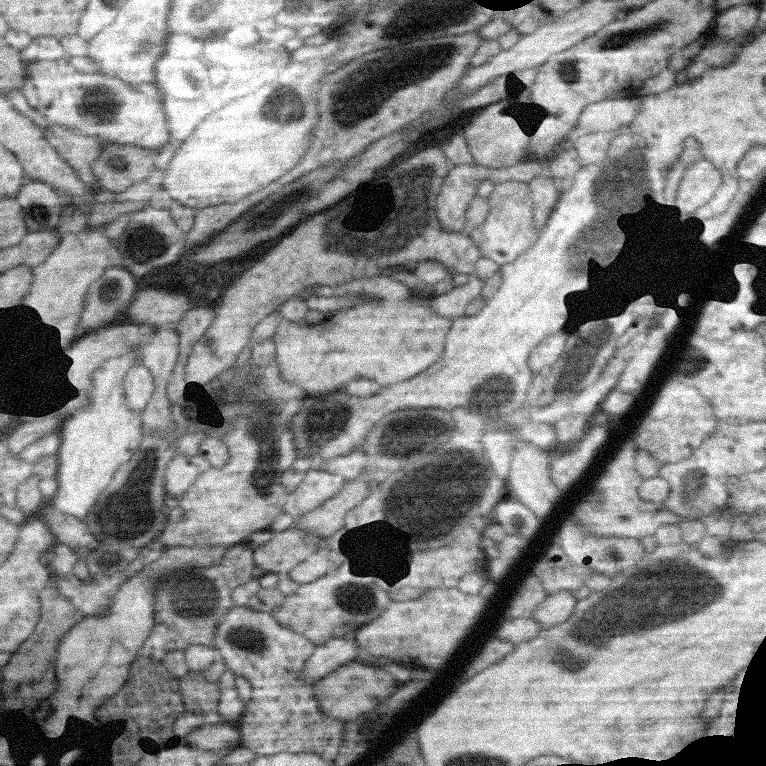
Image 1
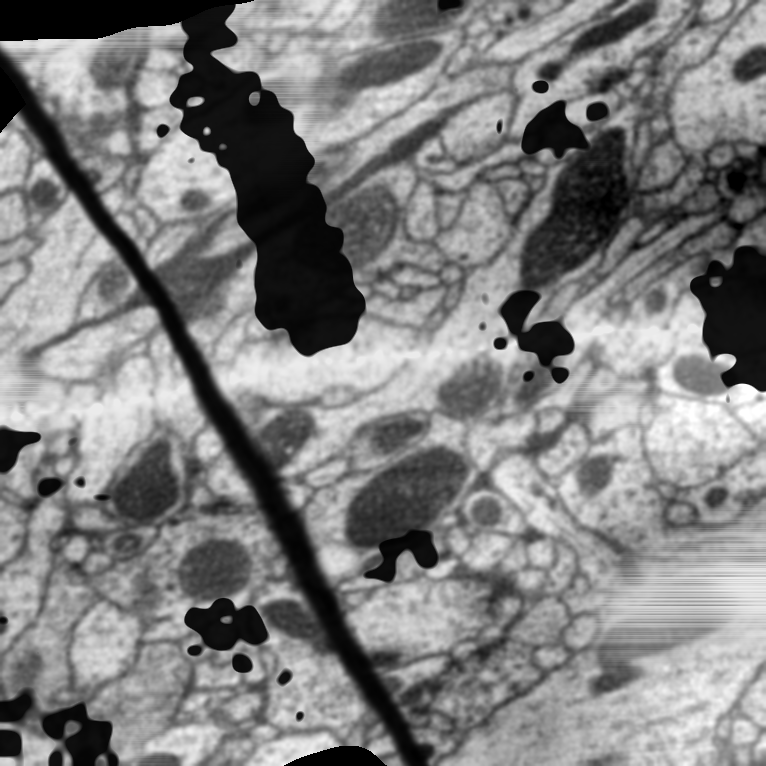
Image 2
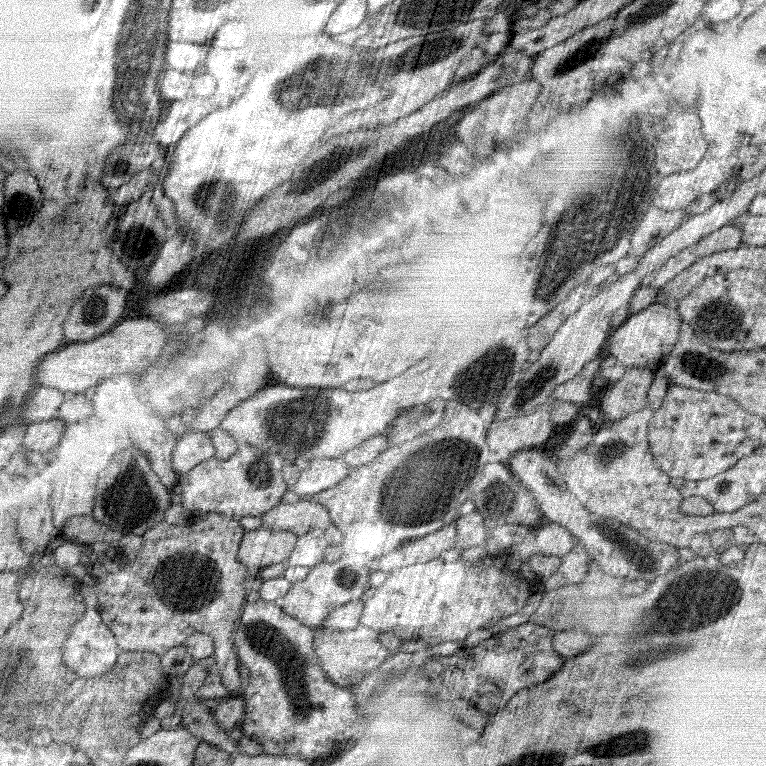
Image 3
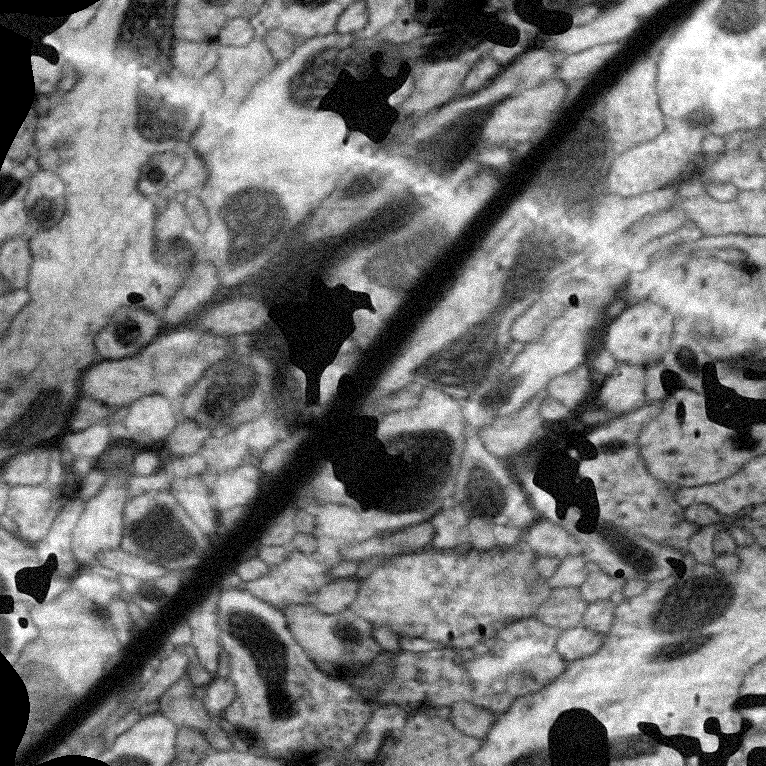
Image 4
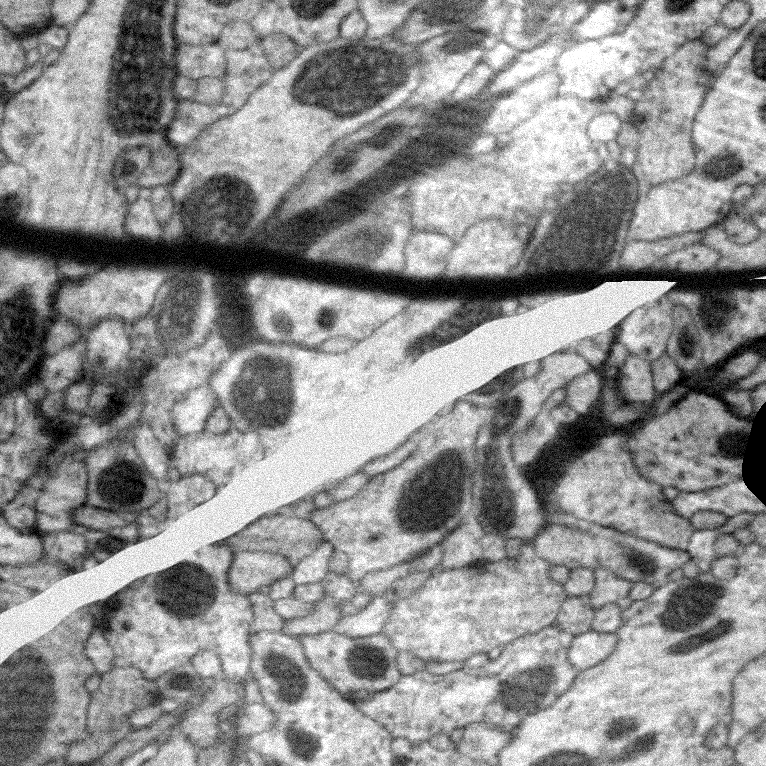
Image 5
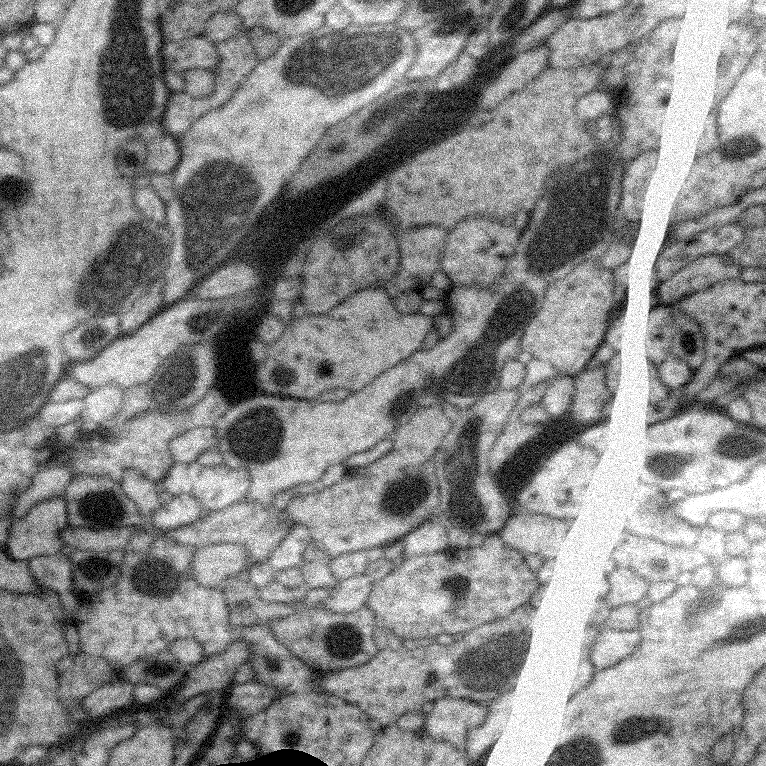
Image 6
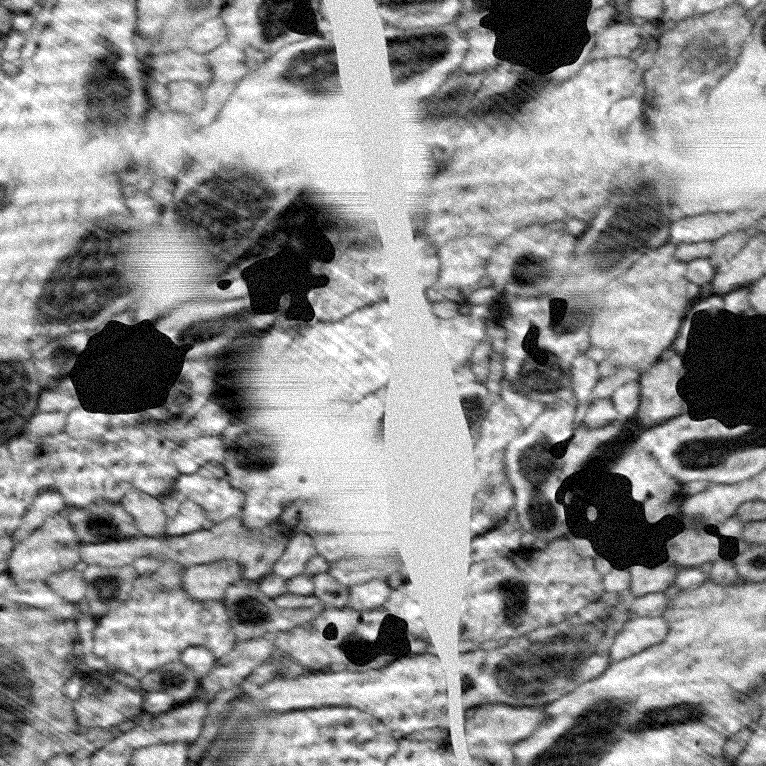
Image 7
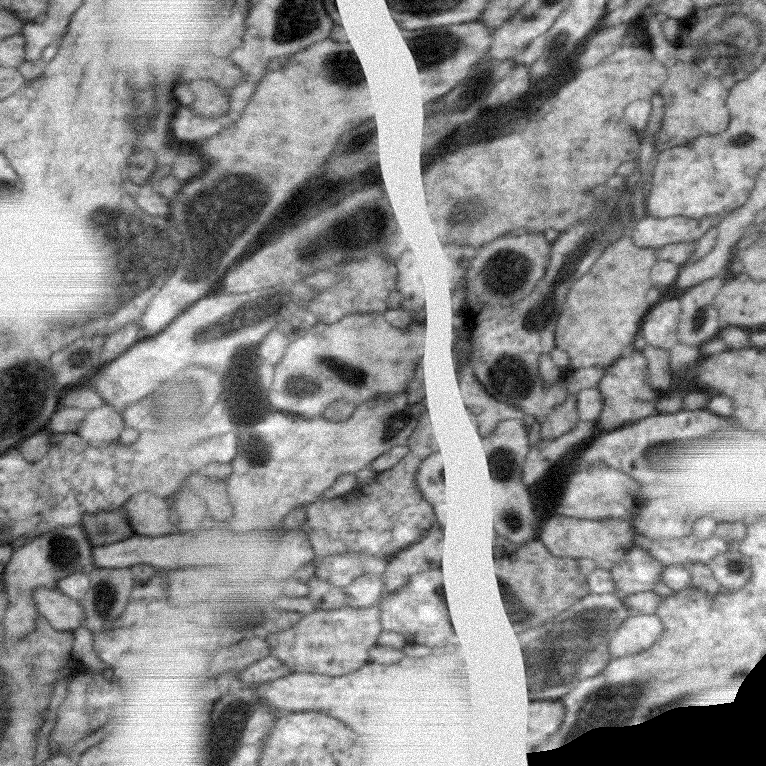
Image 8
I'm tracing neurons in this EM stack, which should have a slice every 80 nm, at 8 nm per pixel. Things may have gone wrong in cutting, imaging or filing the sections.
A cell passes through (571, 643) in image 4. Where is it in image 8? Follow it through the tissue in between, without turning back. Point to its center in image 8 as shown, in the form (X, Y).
(640, 632)

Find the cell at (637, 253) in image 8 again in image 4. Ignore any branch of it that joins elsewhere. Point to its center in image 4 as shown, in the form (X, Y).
(584, 285)

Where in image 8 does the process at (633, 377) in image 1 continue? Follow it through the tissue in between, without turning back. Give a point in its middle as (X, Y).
(660, 328)

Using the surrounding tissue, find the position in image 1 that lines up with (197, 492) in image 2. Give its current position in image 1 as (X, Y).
(175, 519)

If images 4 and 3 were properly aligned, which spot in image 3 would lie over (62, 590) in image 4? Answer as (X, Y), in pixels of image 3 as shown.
(39, 564)

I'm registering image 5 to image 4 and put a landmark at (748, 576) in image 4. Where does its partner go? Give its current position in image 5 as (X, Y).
(748, 577)

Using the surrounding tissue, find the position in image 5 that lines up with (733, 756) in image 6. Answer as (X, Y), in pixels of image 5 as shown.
(719, 750)

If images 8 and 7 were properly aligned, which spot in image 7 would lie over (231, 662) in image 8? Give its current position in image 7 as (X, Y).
(245, 661)

